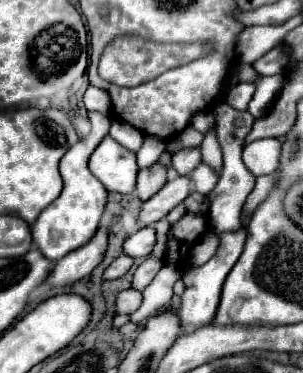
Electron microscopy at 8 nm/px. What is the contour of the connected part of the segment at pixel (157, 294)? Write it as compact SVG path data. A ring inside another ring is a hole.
M164 264L158 274L156 280L152 280L152 284L142 292L144 294L144 302L142 306L130 316L130 322L138 324L150 316L154 316L158 310L166 310L170 308L172 302L172 286L176 280L182 278L182 268L170 268L170 264Z

